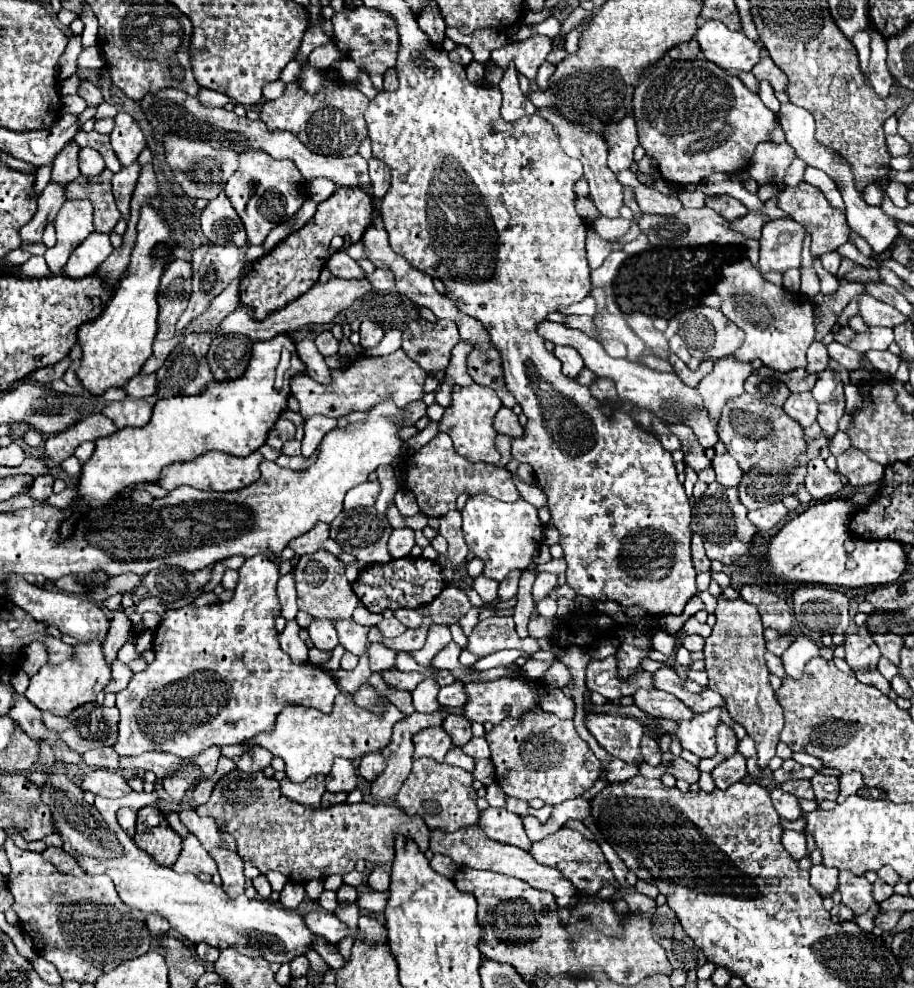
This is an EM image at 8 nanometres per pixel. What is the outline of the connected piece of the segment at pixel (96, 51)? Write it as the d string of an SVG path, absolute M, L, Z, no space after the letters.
M97 45L89 47L89 49L83 49L83 53L77 59L77 71L103 67L103 65L105 65L105 57L103 57L103 53L101 53L101 49Z

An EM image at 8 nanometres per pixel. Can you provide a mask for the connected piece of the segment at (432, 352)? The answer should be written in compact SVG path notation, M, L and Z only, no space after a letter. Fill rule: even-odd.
M415 319L403 331L403 351L427 373L445 371L451 349L459 341L457 325L453 321L429 323Z

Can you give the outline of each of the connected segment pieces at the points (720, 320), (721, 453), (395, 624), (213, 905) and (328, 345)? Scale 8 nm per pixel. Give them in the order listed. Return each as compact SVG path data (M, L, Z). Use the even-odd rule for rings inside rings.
M691 307L677 315L681 323L681 337L697 359L721 359L741 347L745 333L731 323L719 309Z
M721 441L715 445L713 469L717 473L717 483L721 483L723 487L739 487L743 471L739 469L737 461L727 453L727 449Z
M383 619L379 625L377 625L377 629L381 631L381 635L383 637L387 637L387 639L395 639L395 637L399 637L399 635L403 635L405 631L407 631L407 627L399 621L399 619Z
M131 792L119 799L105 799L97 797L97 811L103 815L107 827L115 833L119 839L119 845L123 847L123 857L115 859L97 859L87 855L75 855L77 863L83 867L85 873L105 873L115 883L119 899L143 913L155 913L165 917L171 927L189 939L191 943L209 943L217 949L235 947L241 955L247 957L265 957L269 963L289 963L295 955L303 955L307 945L313 943L315 935L305 927L303 917L295 911L287 911L283 907L275 907L265 899L249 899L247 895L239 895L231 899L221 887L213 883L199 881L193 873L177 873L171 867L159 867L147 853L143 853L131 837L121 831L115 813L119 807L132 807L139 810L150 806L159 797L156 792L136 793Z
M323 331L323 333L319 333L317 337L315 337L315 345L317 345L317 349L319 349L319 353L321 355L335 355L337 353L337 339L333 337L333 333L331 331Z

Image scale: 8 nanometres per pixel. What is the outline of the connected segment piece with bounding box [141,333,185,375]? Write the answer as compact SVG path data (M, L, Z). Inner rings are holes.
M177 333L173 339L169 341L155 341L153 343L153 355L147 359L147 363L141 367L141 373L149 375L149 373L155 373L167 359L167 355L173 351L173 347L177 347L177 343L183 339L185 335L183 333Z

